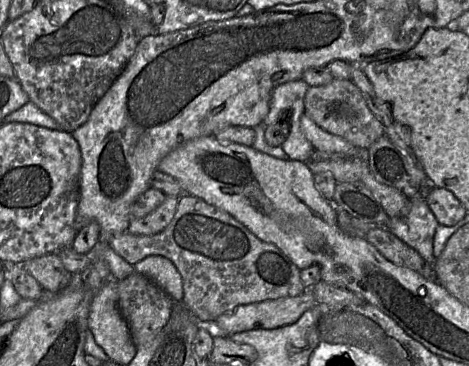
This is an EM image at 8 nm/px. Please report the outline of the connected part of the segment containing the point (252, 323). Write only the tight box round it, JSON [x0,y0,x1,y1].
[208,290,317,337]

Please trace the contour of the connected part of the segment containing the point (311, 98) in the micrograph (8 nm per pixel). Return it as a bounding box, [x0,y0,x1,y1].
[303,78,385,151]

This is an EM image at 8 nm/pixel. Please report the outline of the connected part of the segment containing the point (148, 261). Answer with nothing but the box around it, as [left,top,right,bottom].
[133,255,182,303]

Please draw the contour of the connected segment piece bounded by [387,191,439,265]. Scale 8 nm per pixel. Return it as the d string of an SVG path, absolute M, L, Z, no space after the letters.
M423 194L410 199L408 212L389 219L388 228L404 243L415 249L430 265L434 265L433 240L439 223Z

